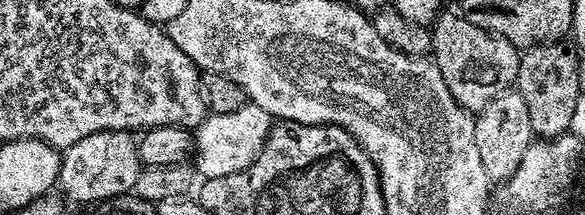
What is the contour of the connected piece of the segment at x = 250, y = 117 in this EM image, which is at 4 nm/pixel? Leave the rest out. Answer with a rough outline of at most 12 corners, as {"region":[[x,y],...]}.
{"region":[[250,103],[194,130],[203,179],[245,171],[273,118]]}

